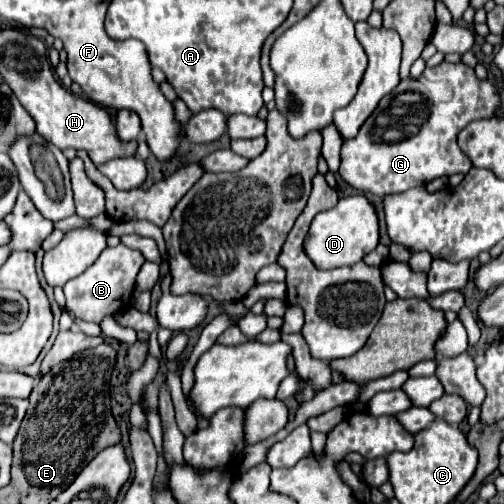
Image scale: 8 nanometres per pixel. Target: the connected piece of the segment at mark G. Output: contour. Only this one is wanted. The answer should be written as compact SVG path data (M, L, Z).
M442 62L434 68L426 68L422 78L402 80L390 94L386 94L384 100L380 100L380 104L372 112L372 116L368 116L364 126L358 130L358 134L342 144L340 176L344 182L348 182L360 192L388 196L406 192L416 186L424 186L440 176L452 176L456 172L466 174L472 168L472 162L458 146L456 138L460 128L474 120L492 118L498 114L500 108L502 100L496 86L490 80L478 80L470 66Z

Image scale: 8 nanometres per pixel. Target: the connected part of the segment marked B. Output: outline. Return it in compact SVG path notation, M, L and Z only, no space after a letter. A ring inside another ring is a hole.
M118 244L116 248L106 248L100 258L78 278L64 284L66 294L66 306L82 320L86 322L100 322L104 316L112 316L120 308L124 308L124 298L128 296L128 304L134 292L136 274L140 266L144 264L144 256L138 250L130 250L124 244Z

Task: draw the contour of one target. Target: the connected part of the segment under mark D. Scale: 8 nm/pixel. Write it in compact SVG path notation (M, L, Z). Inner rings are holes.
M354 194L340 198L340 202L332 210L320 212L314 218L306 236L306 252L308 256L312 256L318 268L340 268L360 262L368 252L372 252L378 246L378 238L380 232L374 204L366 196Z

